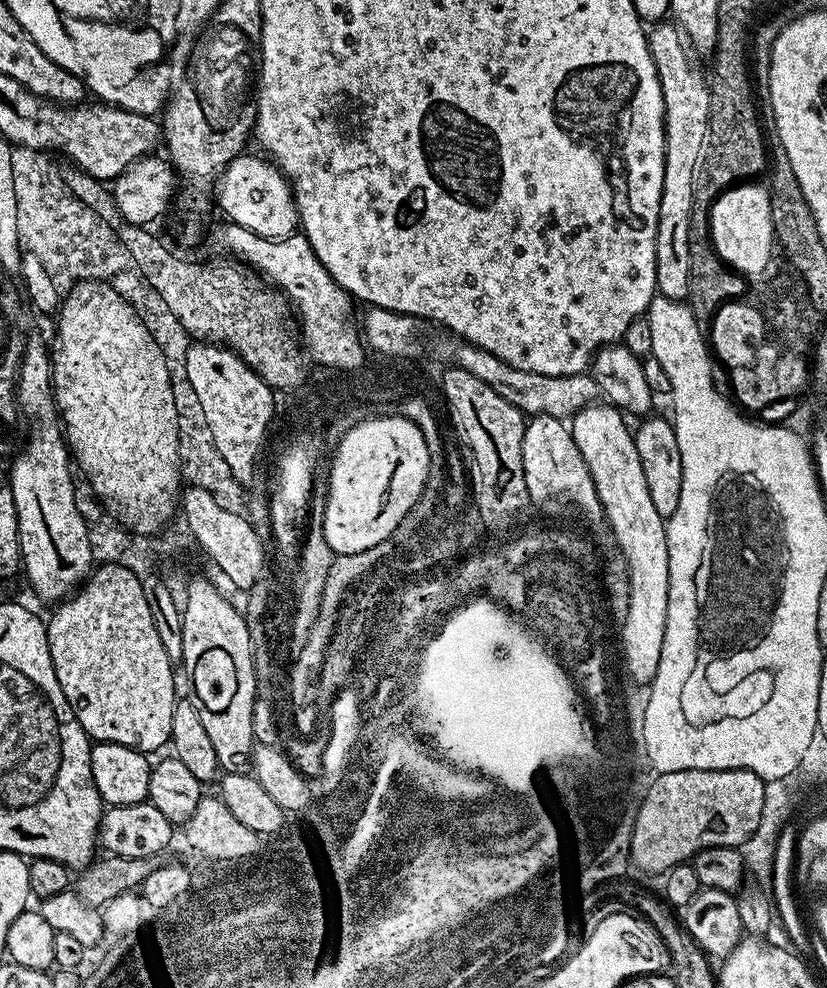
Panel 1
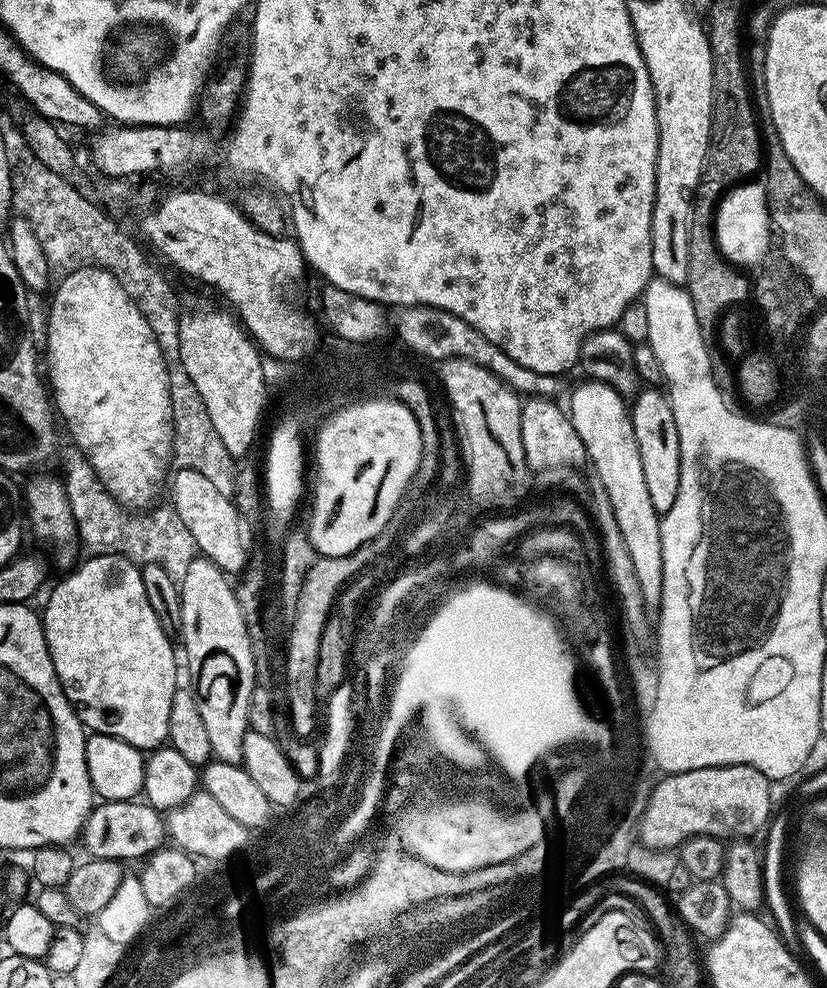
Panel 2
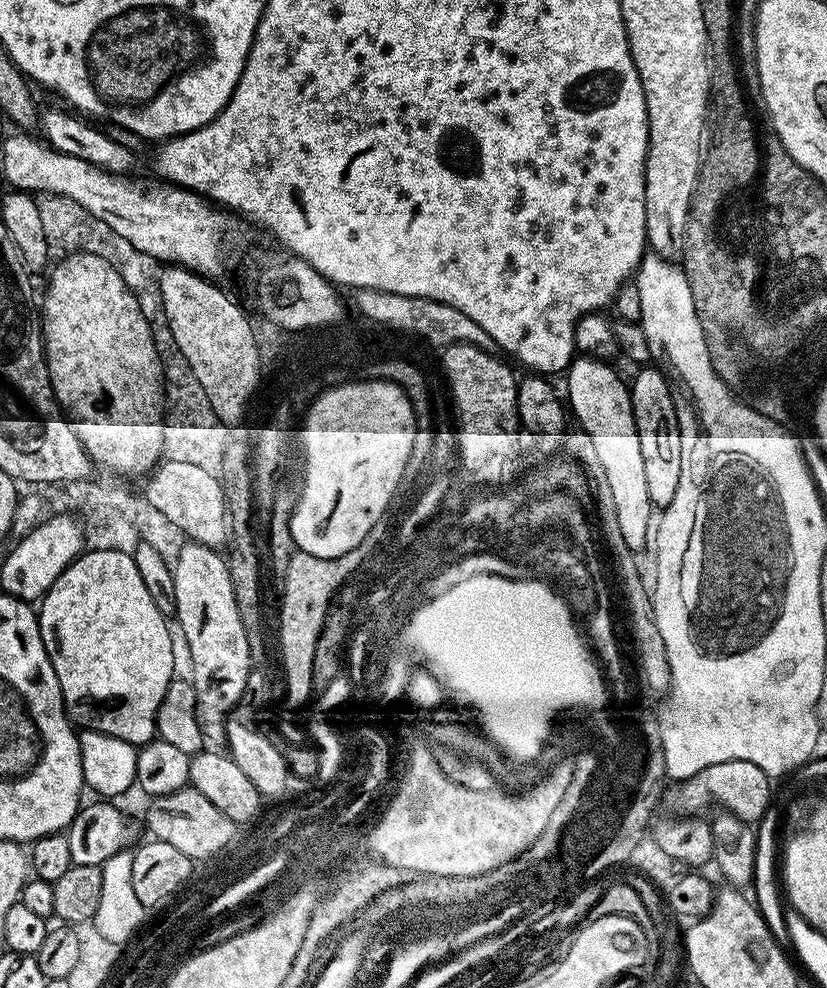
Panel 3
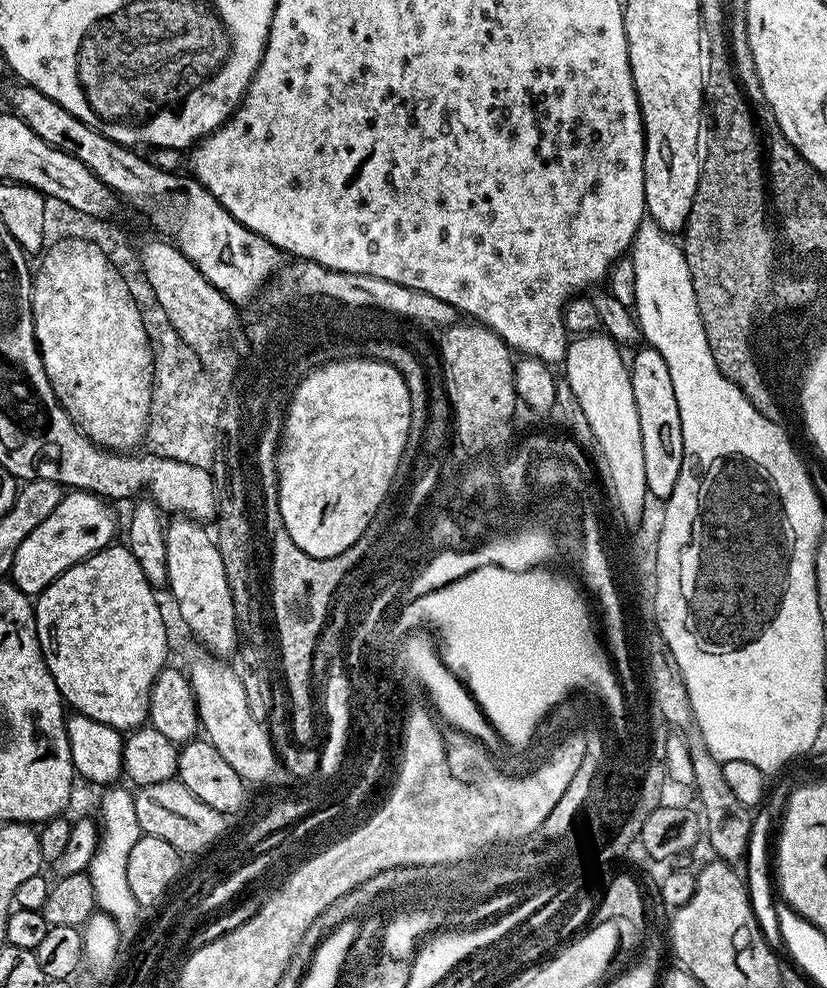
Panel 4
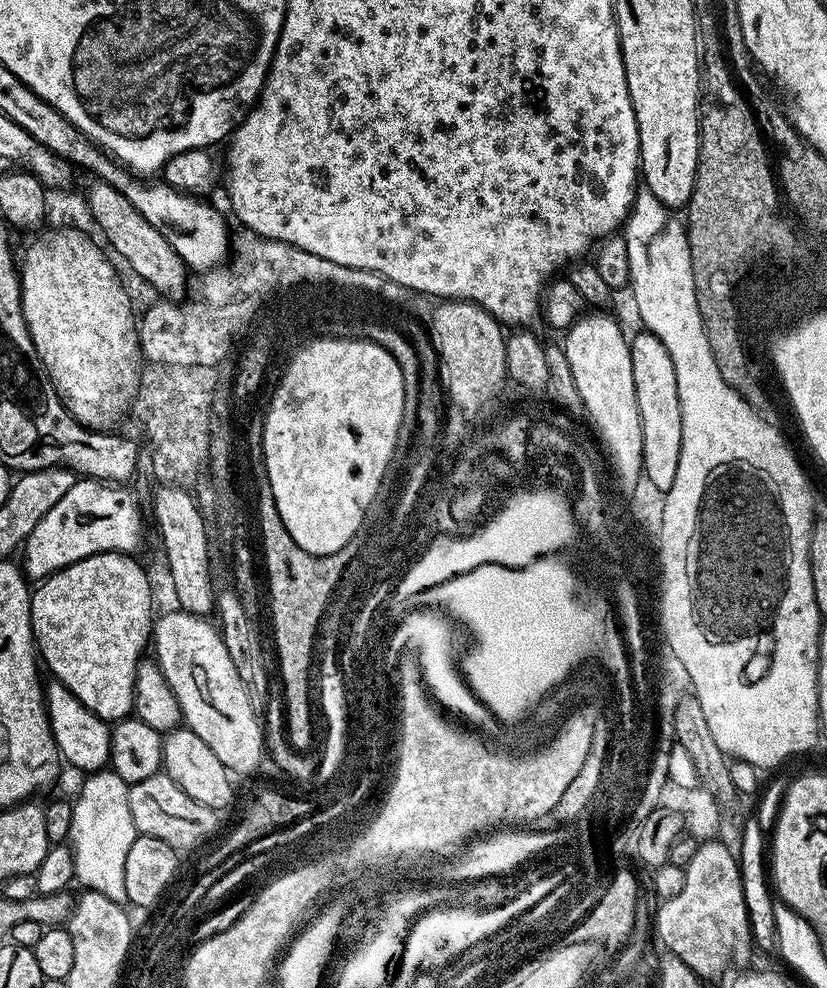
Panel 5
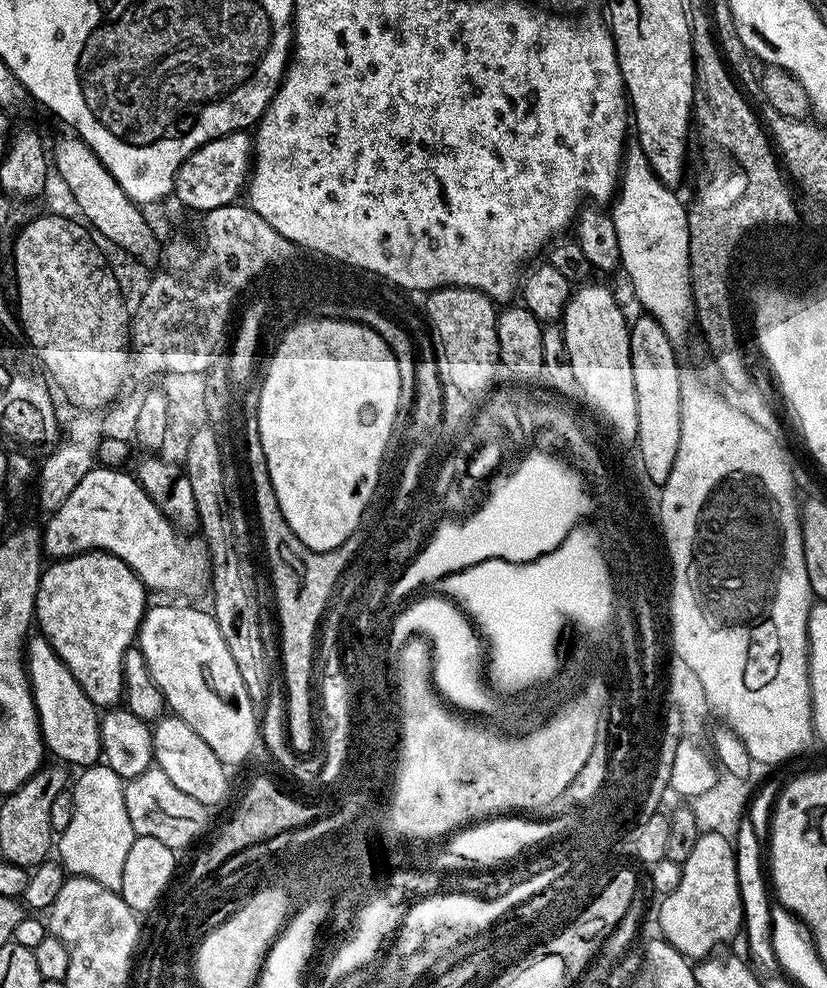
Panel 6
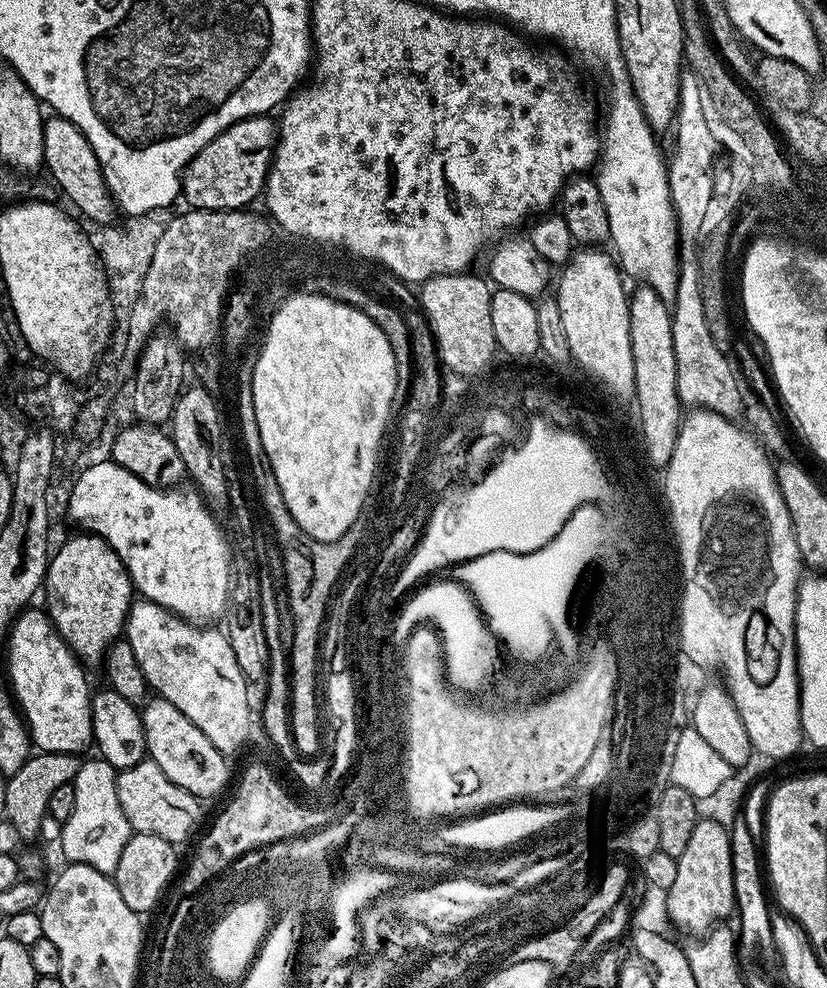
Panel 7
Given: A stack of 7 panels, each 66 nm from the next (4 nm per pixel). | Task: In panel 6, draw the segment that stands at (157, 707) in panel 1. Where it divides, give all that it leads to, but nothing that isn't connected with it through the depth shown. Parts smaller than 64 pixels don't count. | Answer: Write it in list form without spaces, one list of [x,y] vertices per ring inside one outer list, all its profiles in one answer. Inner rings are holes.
[[[108,552],[66,556],[40,573],[34,617],[39,635],[48,639],[56,656],[74,674],[78,686],[86,690],[86,698],[97,709],[107,710],[121,703],[124,656],[137,639],[145,611],[144,583],[122,558]]]

